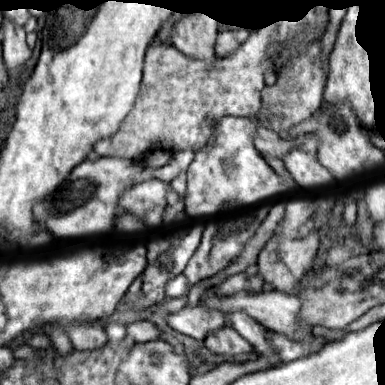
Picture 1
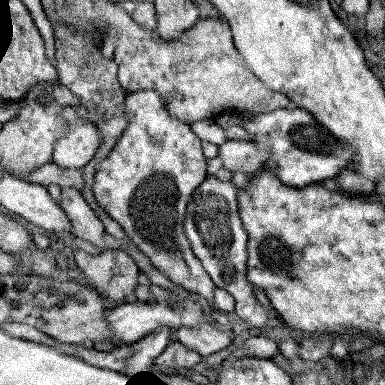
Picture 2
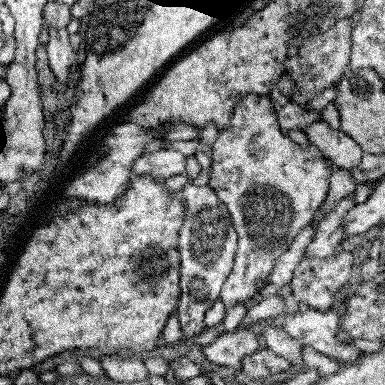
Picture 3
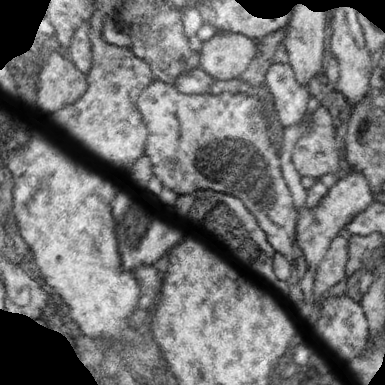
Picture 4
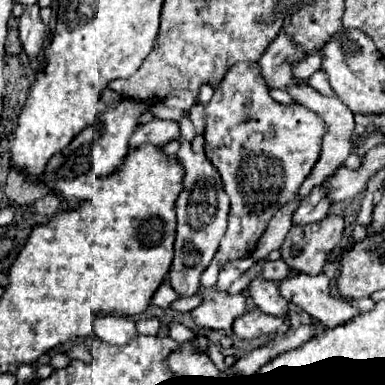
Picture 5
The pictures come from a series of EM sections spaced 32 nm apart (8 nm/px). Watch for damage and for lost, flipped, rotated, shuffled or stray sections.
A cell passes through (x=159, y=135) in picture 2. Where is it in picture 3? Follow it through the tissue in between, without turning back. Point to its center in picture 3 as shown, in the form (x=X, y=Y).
(x=274, y=187)

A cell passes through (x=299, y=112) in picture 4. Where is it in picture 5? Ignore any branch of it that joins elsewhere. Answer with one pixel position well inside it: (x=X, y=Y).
(x=316, y=205)

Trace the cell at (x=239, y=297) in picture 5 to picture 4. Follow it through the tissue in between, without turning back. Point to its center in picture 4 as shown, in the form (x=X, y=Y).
(x=332, y=272)

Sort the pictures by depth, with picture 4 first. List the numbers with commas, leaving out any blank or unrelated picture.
4, 2, 1, 3, 5

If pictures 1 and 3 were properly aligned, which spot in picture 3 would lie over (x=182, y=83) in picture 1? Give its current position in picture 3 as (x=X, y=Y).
(x=203, y=60)

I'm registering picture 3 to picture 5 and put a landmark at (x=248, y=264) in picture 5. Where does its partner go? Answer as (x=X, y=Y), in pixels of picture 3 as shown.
(x=256, y=301)

